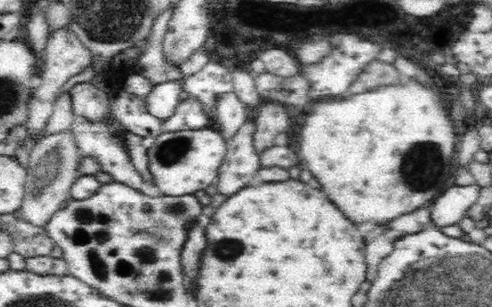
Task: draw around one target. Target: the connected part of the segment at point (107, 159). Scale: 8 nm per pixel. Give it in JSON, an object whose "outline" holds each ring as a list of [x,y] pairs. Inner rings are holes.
{"outline":[[[110,112],[106,116],[106,120],[104,118],[89,120],[85,116],[78,116],[72,122],[70,128],[76,145],[80,149],[80,154],[85,157],[85,161],[96,162],[99,165],[100,172],[110,175],[110,178],[116,182],[130,185],[146,196],[158,197],[162,195],[158,187],[152,182],[146,182],[134,167],[130,149],[126,148],[128,146],[126,145],[126,134],[129,132],[117,118],[110,118]]]}

